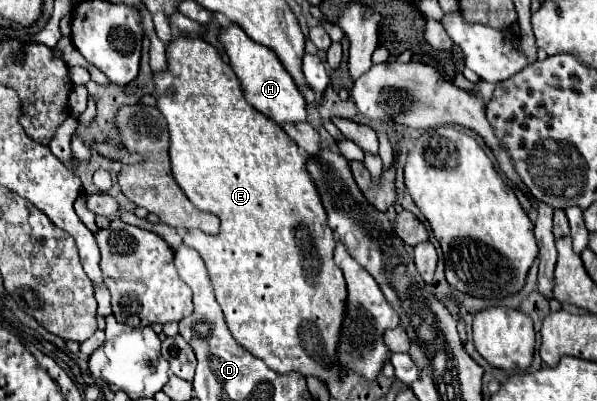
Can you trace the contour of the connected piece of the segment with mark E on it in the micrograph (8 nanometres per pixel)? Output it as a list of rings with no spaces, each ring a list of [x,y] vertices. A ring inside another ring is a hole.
[[[187,36],[173,38],[171,44],[167,46],[167,62],[169,62],[167,70],[155,74],[155,84],[157,84],[157,90],[161,94],[159,102],[157,102],[157,108],[165,116],[167,126],[169,126],[169,134],[171,134],[169,156],[171,156],[173,176],[175,176],[177,184],[181,186],[181,190],[185,192],[185,196],[199,210],[211,212],[211,214],[219,216],[219,220],[221,220],[221,232],[219,234],[211,236],[211,234],[205,234],[202,230],[185,230],[183,232],[183,242],[187,246],[195,248],[201,254],[201,258],[207,266],[207,272],[209,272],[209,280],[211,280],[213,290],[215,290],[215,298],[217,298],[219,306],[223,308],[223,314],[225,314],[225,320],[227,320],[227,326],[229,326],[233,338],[243,348],[247,348],[253,356],[261,358],[271,370],[275,370],[279,374],[299,372],[303,376],[315,376],[321,382],[341,380],[345,376],[345,370],[339,370],[339,362],[335,362],[335,346],[339,344],[339,330],[341,330],[341,324],[343,324],[347,286],[345,286],[345,280],[343,280],[343,272],[333,262],[335,234],[327,226],[327,214],[325,214],[325,208],[321,204],[319,192],[317,192],[313,180],[309,178],[309,174],[305,170],[305,156],[299,152],[295,142],[291,142],[291,138],[287,138],[287,134],[283,132],[283,128],[277,122],[271,122],[267,116],[263,116],[259,110],[255,110],[253,106],[249,106],[245,102],[243,92],[241,92],[241,84],[239,84],[233,68],[221,60],[219,52],[211,44],[207,44],[201,38],[187,38]]]

